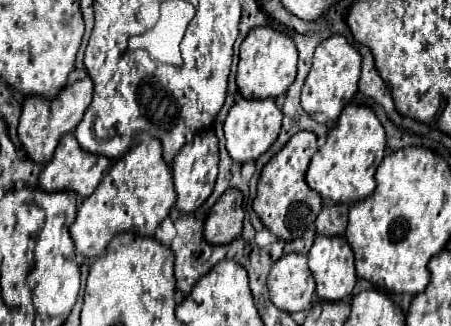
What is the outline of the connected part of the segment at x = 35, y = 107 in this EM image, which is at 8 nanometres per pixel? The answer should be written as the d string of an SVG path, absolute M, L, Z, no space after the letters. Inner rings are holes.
M89 76L61 90L61 94L55 100L27 96L23 102L21 118L19 118L19 140L27 156L37 164L49 162L49 158L53 158L53 150L57 148L57 142L61 140L61 136L67 132L73 132L81 122L87 106L91 104L91 98L93 98L93 80Z

